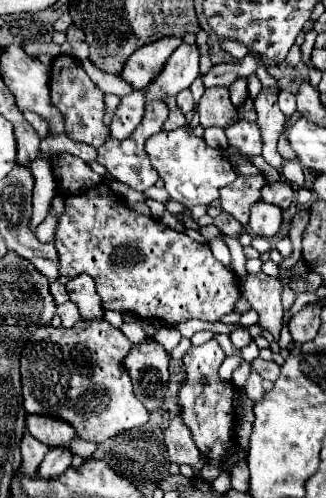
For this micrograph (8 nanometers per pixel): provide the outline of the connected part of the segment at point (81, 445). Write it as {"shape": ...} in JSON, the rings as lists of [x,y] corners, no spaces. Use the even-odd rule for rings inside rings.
{"shape":[[[73,439],[71,445],[69,445],[71,453],[73,453],[73,455],[79,455],[79,457],[83,457],[83,459],[89,459],[89,457],[93,455],[95,447],[97,447],[97,443],[87,443],[85,439]]]}

